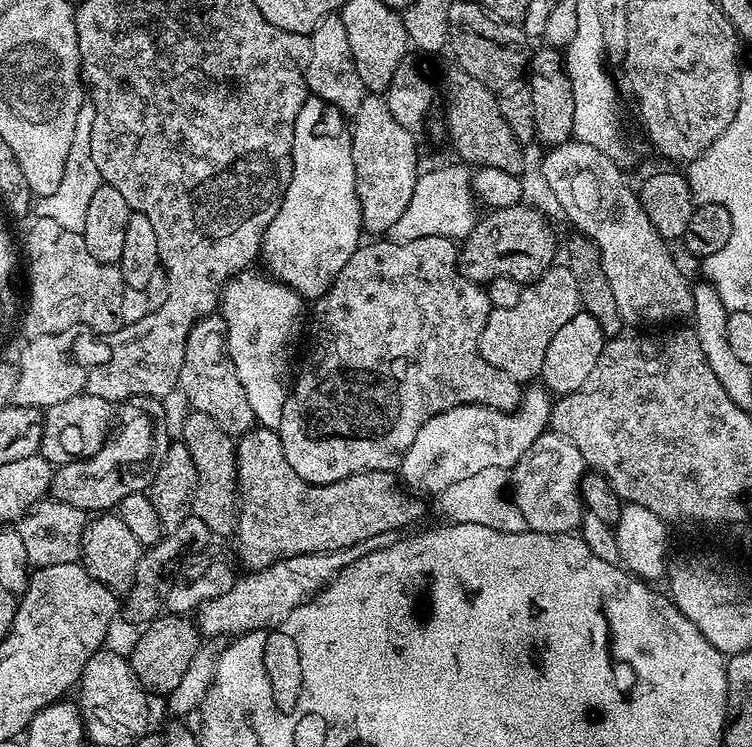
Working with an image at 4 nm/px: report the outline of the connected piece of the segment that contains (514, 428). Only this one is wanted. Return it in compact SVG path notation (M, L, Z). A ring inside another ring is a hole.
M536 386L523 389L520 405L512 412L499 412L481 404L459 404L457 408L439 412L434 418L427 420L422 430L418 430L418 438L410 442L406 454L400 459L398 476L403 487L412 494L439 494L446 490L446 486L454 486L454 482L462 482L462 478L471 478L481 470L510 470L514 467L518 458L522 458L522 454L526 454L526 450L530 450L530 446L534 446L534 442L546 431L552 419L553 397L543 386L532 387Z

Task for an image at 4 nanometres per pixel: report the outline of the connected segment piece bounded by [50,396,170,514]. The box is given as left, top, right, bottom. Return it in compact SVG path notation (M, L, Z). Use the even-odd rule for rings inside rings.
M135 396L126 404L128 409L121 416L119 413L114 431L93 456L71 460L53 471L51 499L78 506L89 514L100 514L115 509L126 494L144 492L149 487L170 443L168 416L160 405L163 403L155 396Z

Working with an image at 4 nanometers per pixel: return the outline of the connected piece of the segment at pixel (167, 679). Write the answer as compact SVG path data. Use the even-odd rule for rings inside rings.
M161 614L143 629L144 632L136 640L136 645L130 651L132 673L136 681L149 693L161 692L167 694L182 682L190 661L202 646L202 633L191 619L171 614Z

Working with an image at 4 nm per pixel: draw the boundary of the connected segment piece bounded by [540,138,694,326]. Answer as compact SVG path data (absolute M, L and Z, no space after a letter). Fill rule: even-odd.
M575 138L556 148L547 149L543 154L540 172L544 175L544 184L552 191L557 206L576 227L575 231L600 247L602 270L606 274L606 282L610 282L614 302L618 302L618 314L624 319L625 325L660 324L663 320L687 321L694 306L693 285L688 284L687 278L680 273L675 258L668 253L669 245L658 234L654 222L650 222L646 210L640 205L639 195L624 181L620 173L623 172L621 165L602 154L602 150L594 150L594 146L586 146Z

